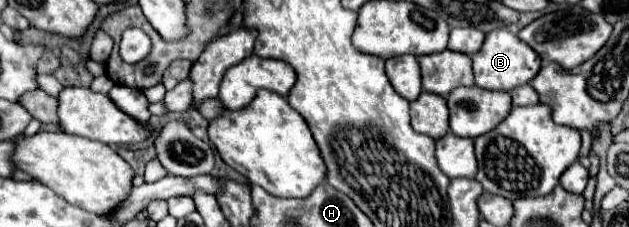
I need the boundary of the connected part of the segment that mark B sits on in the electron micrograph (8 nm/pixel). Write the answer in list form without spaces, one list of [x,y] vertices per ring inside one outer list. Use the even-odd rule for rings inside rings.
[[[497,29],[487,33],[483,47],[471,59],[473,59],[475,85],[483,89],[495,89],[495,91],[511,91],[519,85],[527,85],[541,69],[539,55],[507,29]]]

